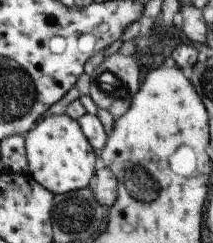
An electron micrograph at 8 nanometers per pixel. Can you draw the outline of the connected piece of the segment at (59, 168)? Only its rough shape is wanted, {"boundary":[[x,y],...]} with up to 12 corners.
{"boundary":[[67,115],[24,136],[28,175],[51,194],[85,189],[97,153]]}

